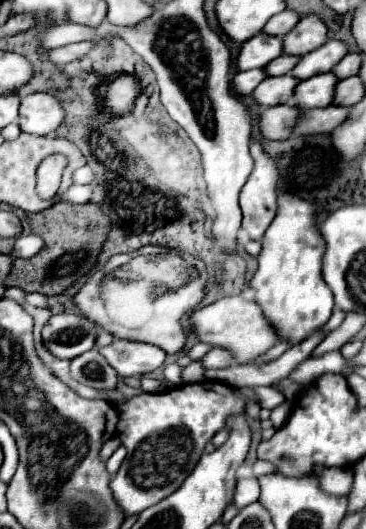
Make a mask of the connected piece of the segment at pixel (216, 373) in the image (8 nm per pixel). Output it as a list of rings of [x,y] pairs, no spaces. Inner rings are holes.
[[[314,332],[302,342],[294,344],[280,358],[264,362],[264,364],[236,364],[224,370],[208,370],[206,378],[222,380],[234,388],[242,386],[272,386],[276,380],[286,378],[294,366],[310,358],[310,352],[324,340],[324,334]]]

